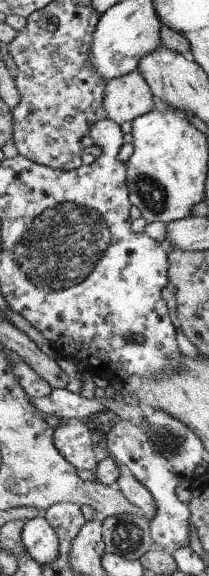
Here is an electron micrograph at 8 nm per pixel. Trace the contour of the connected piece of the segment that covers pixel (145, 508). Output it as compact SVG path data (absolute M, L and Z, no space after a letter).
M119 464L118 468L119 477L115 486L119 488L119 491L121 491L133 505L139 507L143 517L151 520L151 517L157 513L157 511L155 511L157 506L154 504L153 495L149 493L145 485L135 479L135 476L125 464Z

